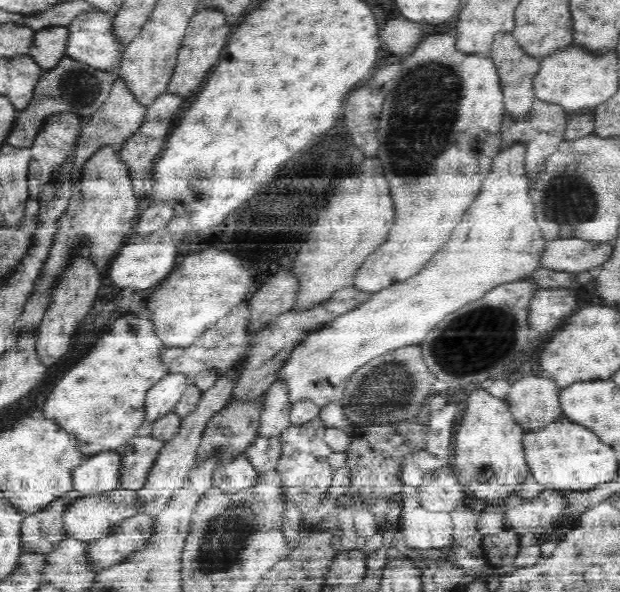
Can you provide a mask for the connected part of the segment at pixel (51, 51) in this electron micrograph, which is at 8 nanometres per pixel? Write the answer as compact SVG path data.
M51 26L37 30L33 49L29 56L39 63L39 66L46 70L55 68L61 59L66 56L69 43L68 26Z

